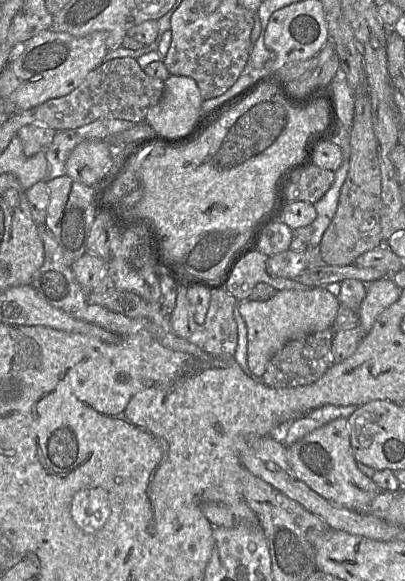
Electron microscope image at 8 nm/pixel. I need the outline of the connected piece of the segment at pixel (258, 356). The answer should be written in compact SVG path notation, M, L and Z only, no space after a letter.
M325 287L307 290L283 290L266 301L240 300L239 312L247 327L247 362L256 376L262 377L269 360L284 345L295 339L331 328L338 309L339 301Z

